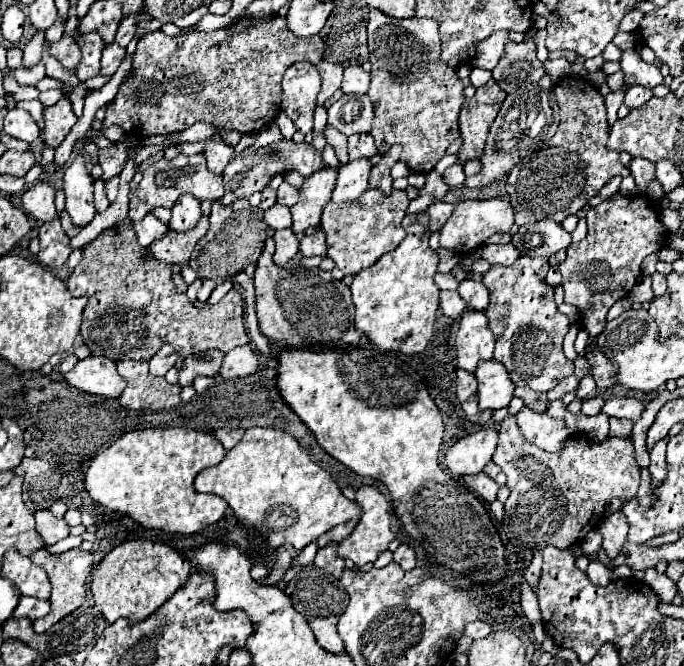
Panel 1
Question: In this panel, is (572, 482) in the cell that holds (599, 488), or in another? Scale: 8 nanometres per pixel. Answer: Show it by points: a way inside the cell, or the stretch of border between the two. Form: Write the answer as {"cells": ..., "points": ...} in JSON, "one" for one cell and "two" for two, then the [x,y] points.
{"cells":"one","points":[[586,486]]}

